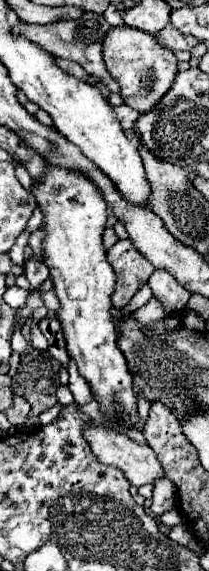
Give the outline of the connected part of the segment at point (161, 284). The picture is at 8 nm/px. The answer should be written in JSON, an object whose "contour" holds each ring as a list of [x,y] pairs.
{"contour":[[[156,270],[150,280],[148,280],[148,286],[154,294],[154,298],[158,298],[164,306],[164,312],[166,316],[170,314],[176,314],[180,310],[184,310],[188,298],[190,298],[190,292],[186,288],[182,288],[170,274],[166,274],[164,270]]]}

